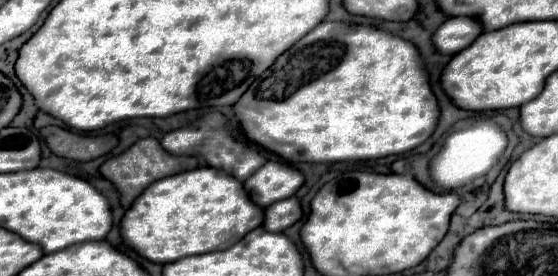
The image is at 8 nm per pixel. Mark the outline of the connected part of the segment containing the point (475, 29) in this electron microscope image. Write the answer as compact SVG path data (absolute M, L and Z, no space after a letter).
M451 18L433 34L433 44L441 54L457 54L481 34L481 26L471 18Z

